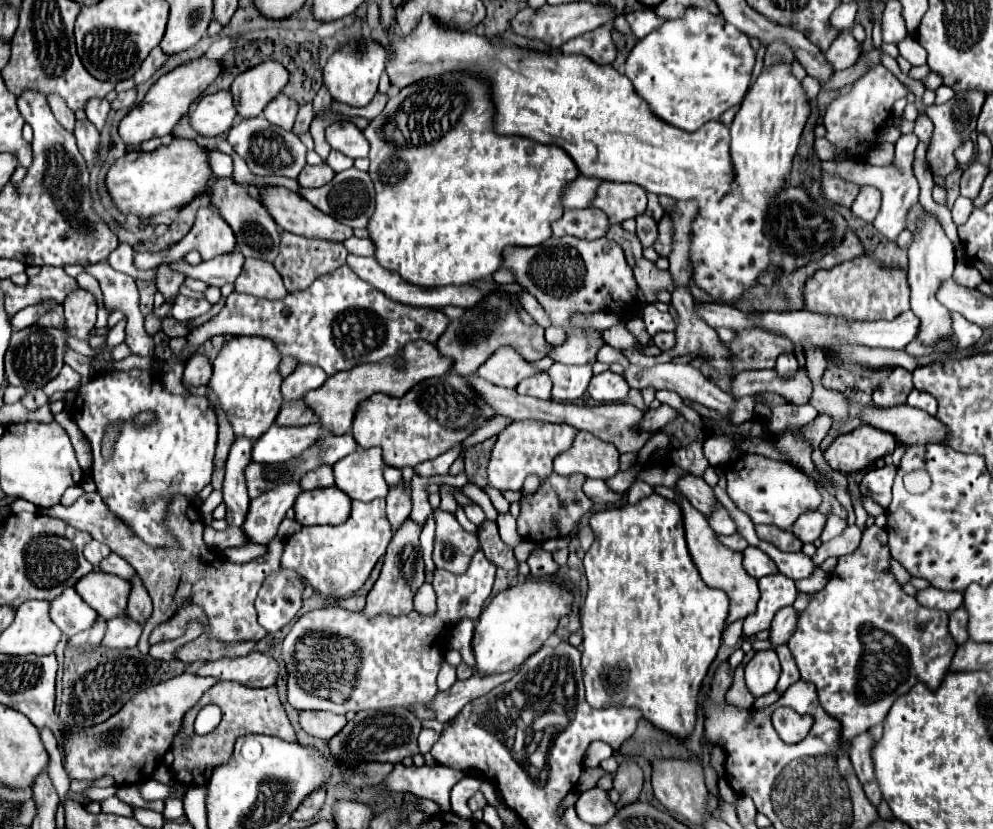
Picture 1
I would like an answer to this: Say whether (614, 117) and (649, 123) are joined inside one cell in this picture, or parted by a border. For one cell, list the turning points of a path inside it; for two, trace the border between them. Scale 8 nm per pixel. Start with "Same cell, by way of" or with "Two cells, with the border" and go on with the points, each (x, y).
Same cell, by way of (633, 113)

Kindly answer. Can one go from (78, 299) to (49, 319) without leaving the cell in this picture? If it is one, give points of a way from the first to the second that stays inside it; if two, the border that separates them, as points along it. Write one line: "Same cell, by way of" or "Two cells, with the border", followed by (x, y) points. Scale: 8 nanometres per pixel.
Two cells, with the border (61, 304), (64, 308), (67, 331)

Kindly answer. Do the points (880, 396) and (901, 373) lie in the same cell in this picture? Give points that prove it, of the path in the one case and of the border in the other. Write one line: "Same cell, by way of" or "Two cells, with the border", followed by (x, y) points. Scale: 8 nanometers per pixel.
Same cell, by way of (888, 390)

